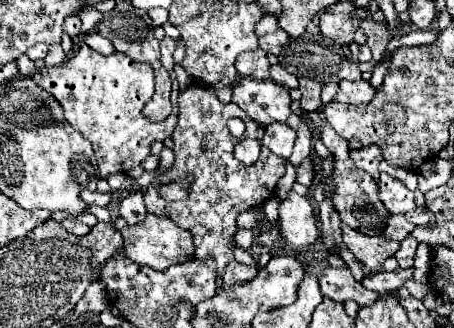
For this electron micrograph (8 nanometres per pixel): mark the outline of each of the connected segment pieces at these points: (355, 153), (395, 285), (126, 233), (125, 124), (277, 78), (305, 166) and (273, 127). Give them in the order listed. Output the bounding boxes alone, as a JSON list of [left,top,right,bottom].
[[351,145,381,179],[363,267,413,295],[121,213,193,271],[33,37,179,179],[271,65,297,89],[297,159,313,185],[261,123,295,159]]

